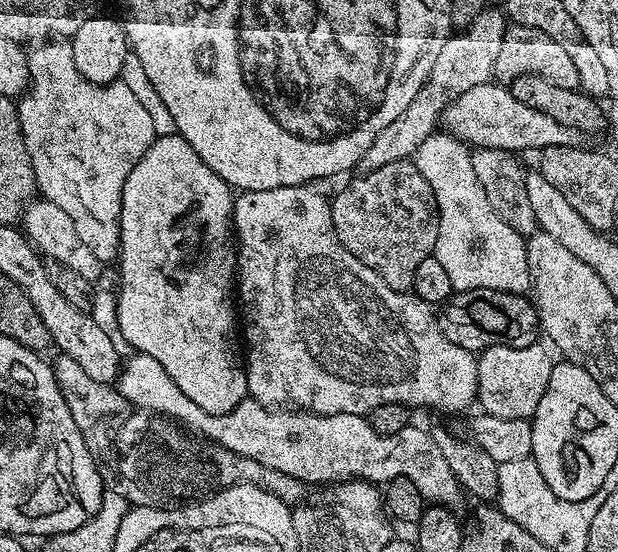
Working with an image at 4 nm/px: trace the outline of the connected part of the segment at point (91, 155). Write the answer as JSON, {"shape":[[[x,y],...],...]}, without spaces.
{"shape":[[[52,40],[40,43],[36,48],[28,51],[27,61],[29,64],[29,89],[21,95],[16,103],[16,108],[17,119],[23,132],[23,144],[27,144],[27,152],[31,156],[31,168],[35,172],[37,190],[44,201],[55,204],[58,208],[63,208],[63,212],[67,212],[67,216],[71,216],[72,222],[75,223],[75,232],[79,232],[79,240],[83,240],[83,244],[87,244],[88,250],[100,262],[109,264],[112,258],[114,261],[118,257],[121,249],[123,184],[127,184],[127,176],[131,172],[131,168],[135,168],[135,164],[139,164],[143,152],[147,152],[147,148],[153,143],[153,139],[158,137],[155,125],[152,124],[150,113],[146,111],[142,101],[139,100],[138,96],[135,96],[135,93],[124,82],[118,80],[107,84],[91,84],[87,80],[87,76],[83,76],[79,72],[79,68],[75,68],[75,56],[71,54],[71,45],[68,41]]]}

